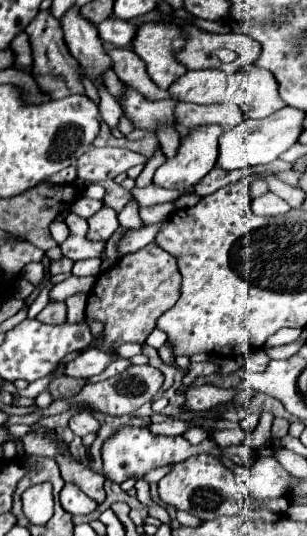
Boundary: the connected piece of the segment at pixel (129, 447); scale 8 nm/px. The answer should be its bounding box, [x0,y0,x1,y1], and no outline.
[103,427,227,483]

